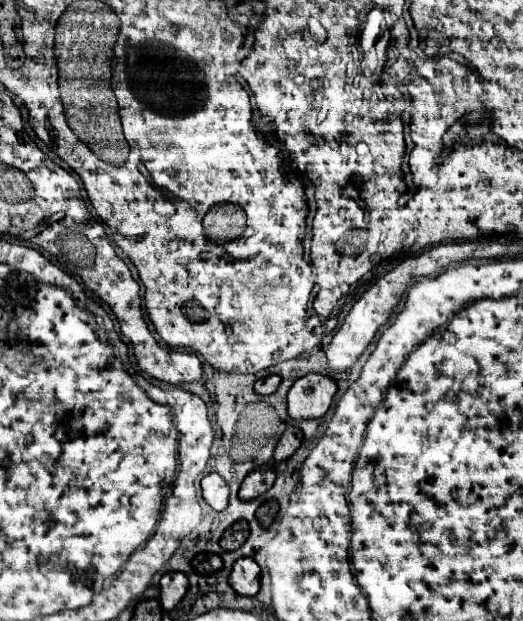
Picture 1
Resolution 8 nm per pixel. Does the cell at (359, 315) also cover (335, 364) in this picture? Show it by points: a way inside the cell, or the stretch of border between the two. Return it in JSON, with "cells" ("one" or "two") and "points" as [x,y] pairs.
{"cells":"one","points":[[347,341]]}

